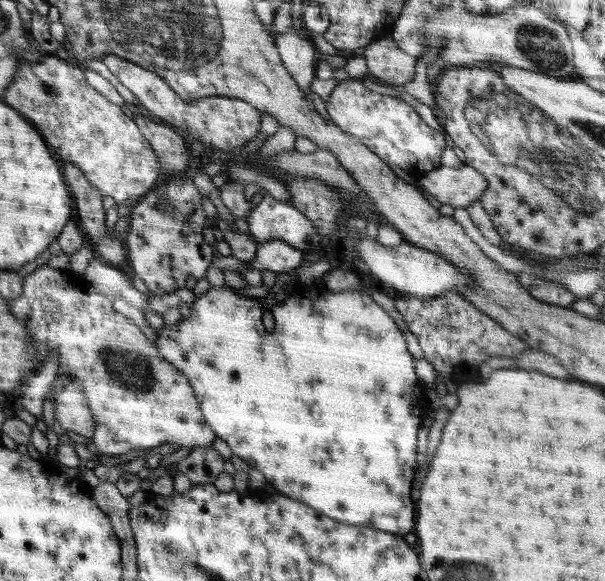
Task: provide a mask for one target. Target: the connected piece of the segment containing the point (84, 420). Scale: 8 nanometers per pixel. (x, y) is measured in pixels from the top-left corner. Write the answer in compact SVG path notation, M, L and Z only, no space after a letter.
M66 385L64 391L59 394L55 421L67 431L90 439L93 437L97 425L80 385Z

